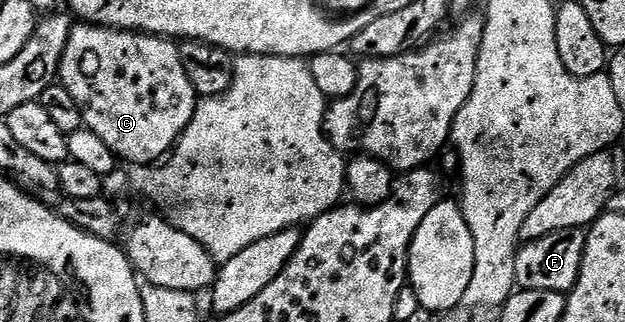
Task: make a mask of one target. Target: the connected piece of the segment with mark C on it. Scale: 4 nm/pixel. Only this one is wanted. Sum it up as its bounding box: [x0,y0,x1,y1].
[59,23,199,166]

